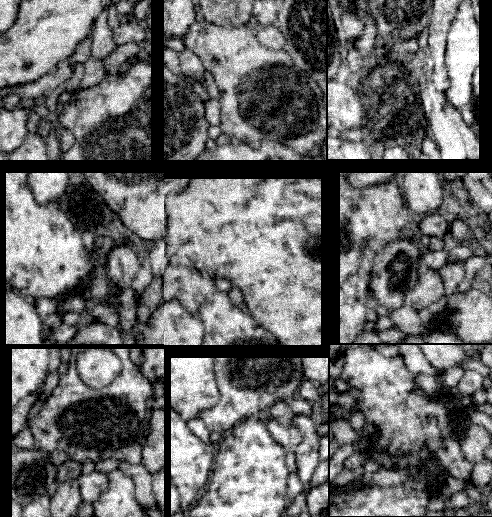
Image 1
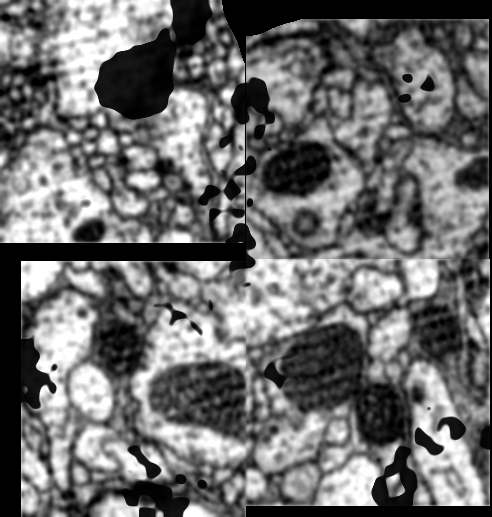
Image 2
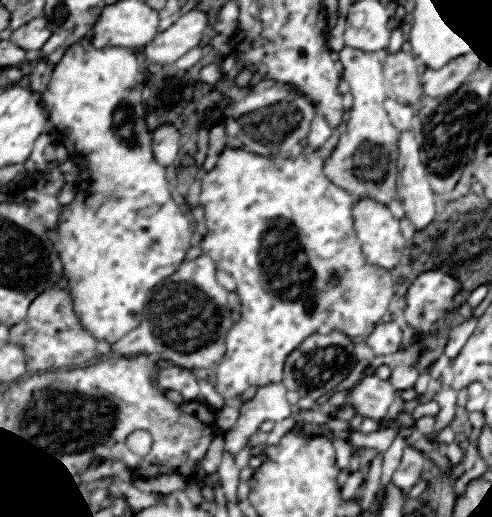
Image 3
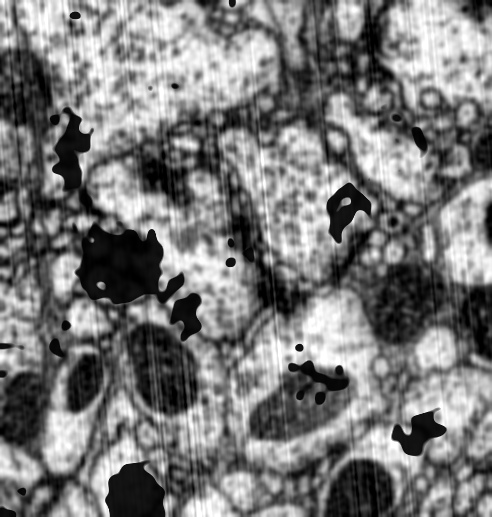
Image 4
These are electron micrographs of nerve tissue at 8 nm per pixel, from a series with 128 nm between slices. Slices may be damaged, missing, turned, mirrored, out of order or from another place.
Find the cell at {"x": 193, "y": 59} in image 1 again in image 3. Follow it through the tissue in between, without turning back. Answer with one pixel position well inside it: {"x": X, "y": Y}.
{"x": 320, "y": 133}

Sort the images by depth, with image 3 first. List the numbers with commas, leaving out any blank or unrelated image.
3, 1, 2, 4

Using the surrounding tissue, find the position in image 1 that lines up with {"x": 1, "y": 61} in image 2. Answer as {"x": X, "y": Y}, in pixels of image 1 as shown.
{"x": 310, "y": 444}

